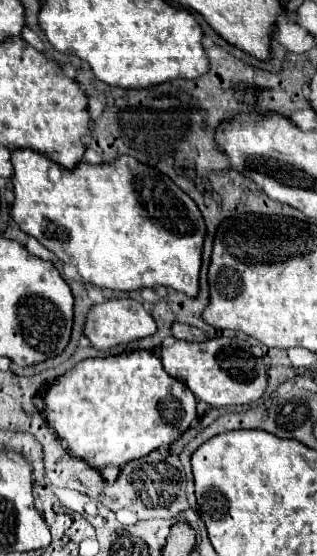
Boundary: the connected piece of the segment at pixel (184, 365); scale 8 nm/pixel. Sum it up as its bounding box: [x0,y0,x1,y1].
[161,336,267,408]

